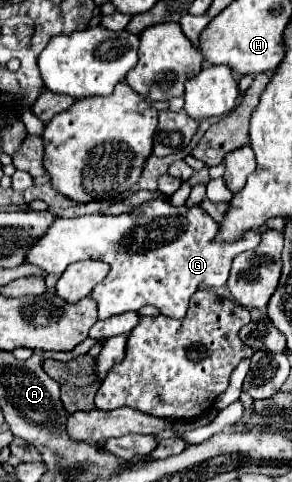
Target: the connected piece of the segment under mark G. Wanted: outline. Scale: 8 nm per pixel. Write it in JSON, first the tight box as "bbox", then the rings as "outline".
{"bbox":[25,199,261,321],"outline":[[[153,199],[145,201],[141,207],[135,207],[129,213],[123,215],[83,215],[75,219],[55,219],[45,237],[41,241],[33,243],[33,249],[25,255],[25,263],[37,265],[45,273],[55,273],[61,275],[71,263],[83,261],[83,259],[99,259],[107,263],[109,275],[91,291],[93,301],[97,301],[97,311],[99,311],[99,321],[105,321],[113,315],[125,313],[125,311],[139,311],[143,305],[155,305],[163,315],[173,317],[173,319],[183,319],[187,313],[187,305],[191,295],[199,287],[215,289],[227,283],[231,261],[235,255],[255,249],[261,237],[253,231],[243,235],[239,241],[233,243],[217,243],[213,241],[217,233],[217,223],[199,207],[187,209],[185,205],[173,207],[169,199]]]}

